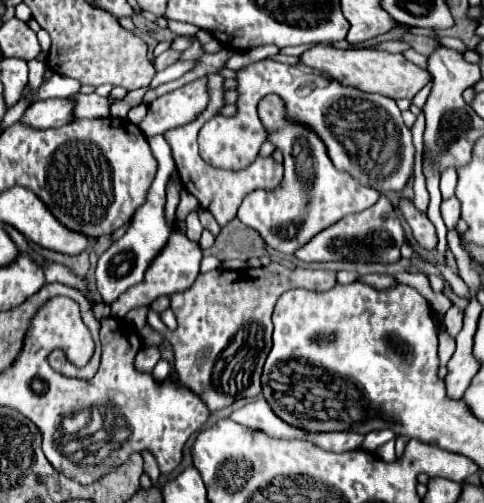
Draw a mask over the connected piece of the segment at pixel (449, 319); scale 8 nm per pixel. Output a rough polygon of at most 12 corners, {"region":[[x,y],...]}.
{"region":[[455,305],[444,315],[447,333],[455,337],[462,329],[464,311]]}

